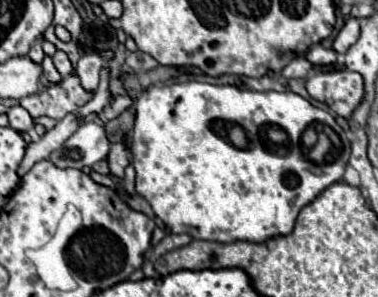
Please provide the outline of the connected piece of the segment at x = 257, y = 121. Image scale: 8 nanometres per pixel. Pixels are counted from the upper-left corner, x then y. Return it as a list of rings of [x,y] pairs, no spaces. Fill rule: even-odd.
[[[186,81],[186,83],[172,83],[164,85],[158,83],[154,87],[148,87],[144,93],[136,99],[136,125],[132,135],[132,157],[134,157],[134,169],[136,169],[136,191],[150,203],[154,213],[170,227],[172,233],[190,233],[192,239],[208,239],[218,243],[232,243],[232,241],[254,241],[262,243],[274,235],[286,235],[294,229],[296,217],[304,205],[314,201],[328,185],[342,179],[348,159],[350,159],[350,141],[346,137],[346,131],[336,123],[336,117],[330,111],[324,111],[320,107],[314,107],[308,99],[292,93],[292,91],[252,91],[252,89],[238,89],[230,85],[210,85],[210,83],[198,83],[198,81]],[[310,125],[330,125],[338,133],[338,143],[330,147],[330,153],[326,155],[324,163],[310,161],[302,151],[302,133]]]

